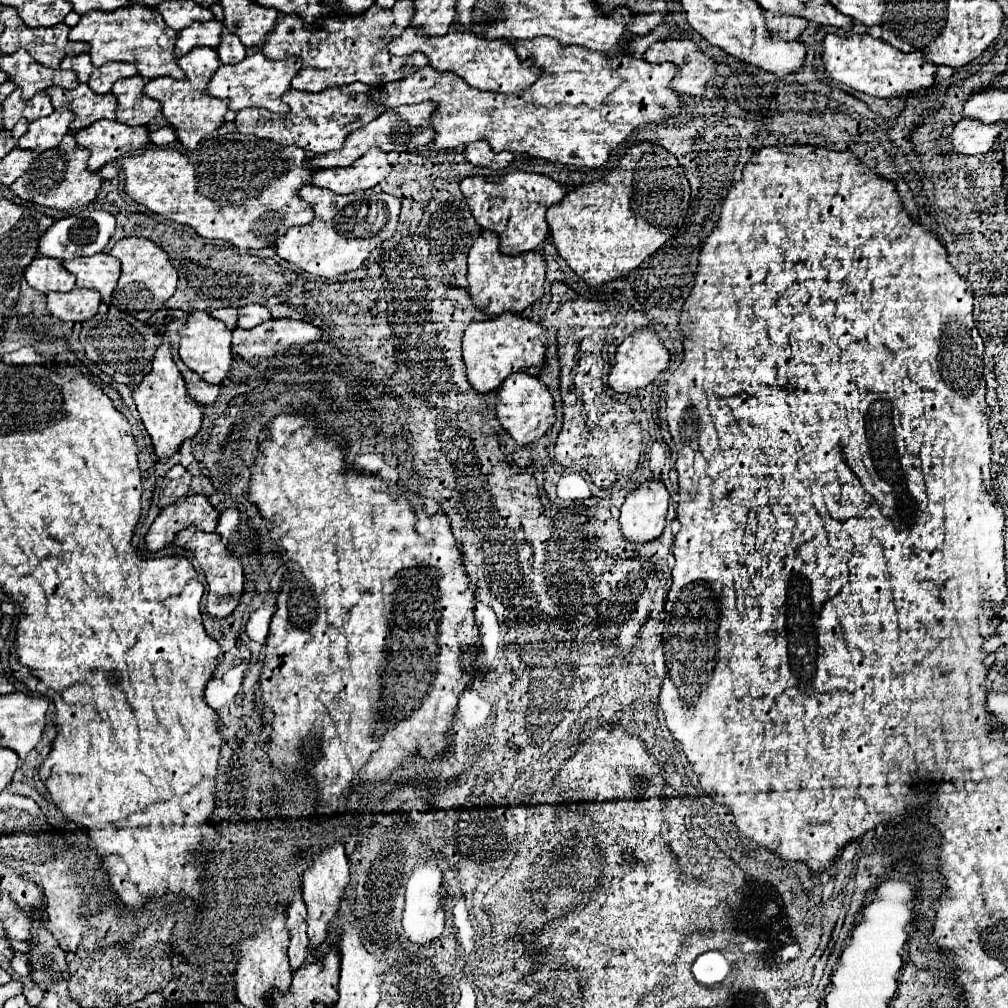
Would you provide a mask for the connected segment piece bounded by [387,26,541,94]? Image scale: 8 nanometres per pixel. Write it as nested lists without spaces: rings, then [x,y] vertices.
[[[407,28],[401,36],[393,38],[387,44],[387,50],[395,56],[409,56],[421,52],[429,58],[429,66],[441,72],[453,72],[461,76],[469,86],[489,92],[519,92],[537,82],[541,70],[533,66],[531,60],[521,62],[515,54],[515,48],[507,40],[485,40],[467,30],[449,30],[445,36],[423,36],[415,28]]]

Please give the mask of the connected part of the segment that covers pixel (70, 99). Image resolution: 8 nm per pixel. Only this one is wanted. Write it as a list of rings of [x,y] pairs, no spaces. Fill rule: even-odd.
[[[79,84],[73,90],[61,90],[57,86],[51,86],[45,90],[45,94],[49,94],[55,110],[71,110],[81,120],[81,128],[87,128],[101,118],[115,120],[117,100],[113,98],[113,94],[97,96],[85,84]]]

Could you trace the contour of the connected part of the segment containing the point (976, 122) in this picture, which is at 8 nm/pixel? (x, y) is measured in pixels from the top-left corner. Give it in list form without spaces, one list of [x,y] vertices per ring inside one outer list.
[[[963,118],[953,130],[953,148],[961,154],[983,154],[1003,132],[1003,124],[983,124],[979,118]]]

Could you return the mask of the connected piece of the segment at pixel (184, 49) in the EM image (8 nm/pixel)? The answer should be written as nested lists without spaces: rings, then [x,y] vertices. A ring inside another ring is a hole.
[[[211,20],[211,22],[193,22],[191,26],[179,30],[177,42],[175,42],[175,52],[173,52],[175,58],[189,54],[195,46],[215,48],[221,38],[221,26],[223,26],[223,22]]]

